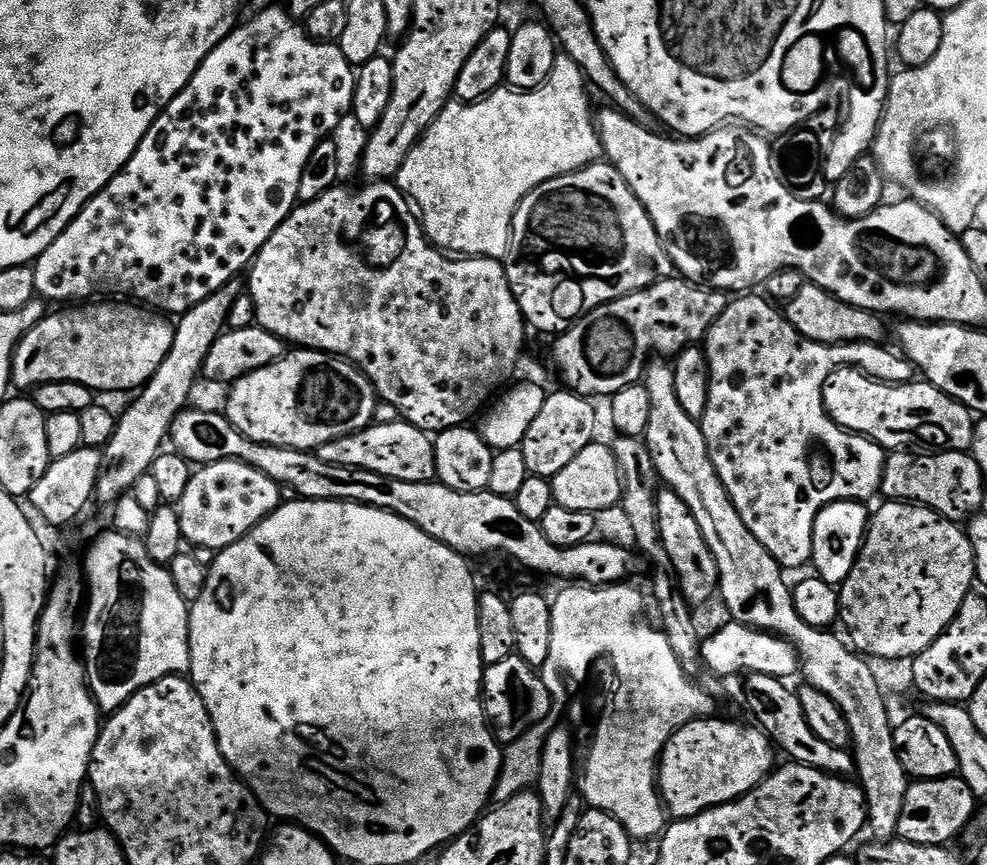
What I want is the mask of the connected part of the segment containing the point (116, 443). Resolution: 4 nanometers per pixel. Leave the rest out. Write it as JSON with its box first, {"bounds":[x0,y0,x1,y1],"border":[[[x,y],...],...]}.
{"bounds":[96,279,245,501],"border":[[[243,279],[231,280],[226,286],[222,286],[222,290],[210,294],[210,298],[198,302],[198,306],[189,308],[175,321],[176,333],[170,346],[170,354],[166,354],[162,366],[158,366],[158,370],[148,379],[147,384],[139,389],[137,396],[140,397],[124,413],[119,413],[114,434],[102,449],[104,471],[96,484],[97,501],[117,501],[129,490],[135,489],[138,478],[142,478],[151,469],[156,456],[159,456],[165,447],[163,444],[169,439],[172,419],[189,407],[188,395],[196,384],[196,376],[198,380],[201,375],[206,354],[210,346],[214,346],[221,332],[225,331],[230,306],[234,306],[234,302],[245,288]]]}

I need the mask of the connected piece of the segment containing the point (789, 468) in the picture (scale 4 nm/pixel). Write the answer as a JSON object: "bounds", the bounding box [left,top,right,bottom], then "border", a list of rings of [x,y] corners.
{"bounds":[702,294,914,570],"border":[[[756,294],[737,295],[729,303],[727,310],[712,323],[708,335],[702,341],[702,347],[708,359],[708,401],[702,424],[706,429],[704,437],[706,446],[710,450],[710,462],[714,462],[714,470],[718,470],[718,478],[722,478],[722,486],[726,486],[726,494],[730,494],[730,502],[734,502],[738,514],[742,514],[742,522],[746,522],[750,534],[754,534],[754,538],[758,538],[758,542],[766,546],[768,553],[780,563],[781,568],[791,570],[791,568],[800,568],[803,564],[807,565],[812,559],[812,531],[820,511],[836,500],[871,501],[871,496],[880,492],[880,483],[884,477],[885,449],[866,436],[859,436],[856,432],[847,432],[845,428],[838,426],[830,418],[822,398],[826,378],[835,368],[841,366],[855,366],[867,376],[877,378],[908,378],[911,377],[908,375],[913,375],[914,365],[907,356],[899,351],[891,352],[890,349],[884,348],[883,343],[819,344],[813,340],[807,340],[798,330],[794,330],[794,326],[788,321],[783,311],[775,312],[772,309],[775,307],[763,295],[760,295],[761,297],[752,295]]]}

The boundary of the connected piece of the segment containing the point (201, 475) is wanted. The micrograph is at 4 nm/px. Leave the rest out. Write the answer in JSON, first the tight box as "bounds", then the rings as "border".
{"bounds":[178,460,280,552],"border":[[[219,460],[197,467],[190,478],[190,486],[186,486],[186,494],[182,494],[178,502],[183,539],[192,546],[210,546],[215,552],[234,546],[234,542],[250,534],[258,522],[280,507],[280,489],[262,470],[246,466],[246,462]]]}

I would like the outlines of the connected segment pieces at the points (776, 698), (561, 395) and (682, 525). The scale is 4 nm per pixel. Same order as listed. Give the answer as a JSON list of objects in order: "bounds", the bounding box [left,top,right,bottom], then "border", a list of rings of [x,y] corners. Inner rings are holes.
[{"bounds":[744,674,856,777],"border":[[[751,674],[744,684],[748,695],[748,708],[756,715],[755,723],[771,736],[773,743],[788,755],[789,761],[805,764],[828,772],[831,776],[851,777],[856,771],[856,761],[848,748],[835,748],[822,742],[806,722],[802,714],[802,702],[795,691],[791,692],[785,681],[770,678],[766,674]]]},{"bounds":[520,391,597,476],"border":[[[559,391],[553,396],[552,393],[545,395],[538,418],[534,418],[530,430],[526,430],[524,443],[520,445],[529,473],[534,476],[556,476],[558,470],[563,470],[581,450],[586,450],[586,446],[597,439],[596,408],[592,405],[595,403],[577,392]]]},{"bounds":[656,490,720,606],"border":[[[660,490],[656,493],[656,498],[658,530],[676,571],[681,594],[692,606],[704,604],[711,596],[717,595],[720,586],[720,575],[714,562],[714,554],[710,554],[710,546],[706,546],[706,538],[702,538],[702,530],[698,530],[698,522],[694,519],[694,514],[690,514],[690,506],[686,506],[686,502],[678,498],[678,494]]]}]

